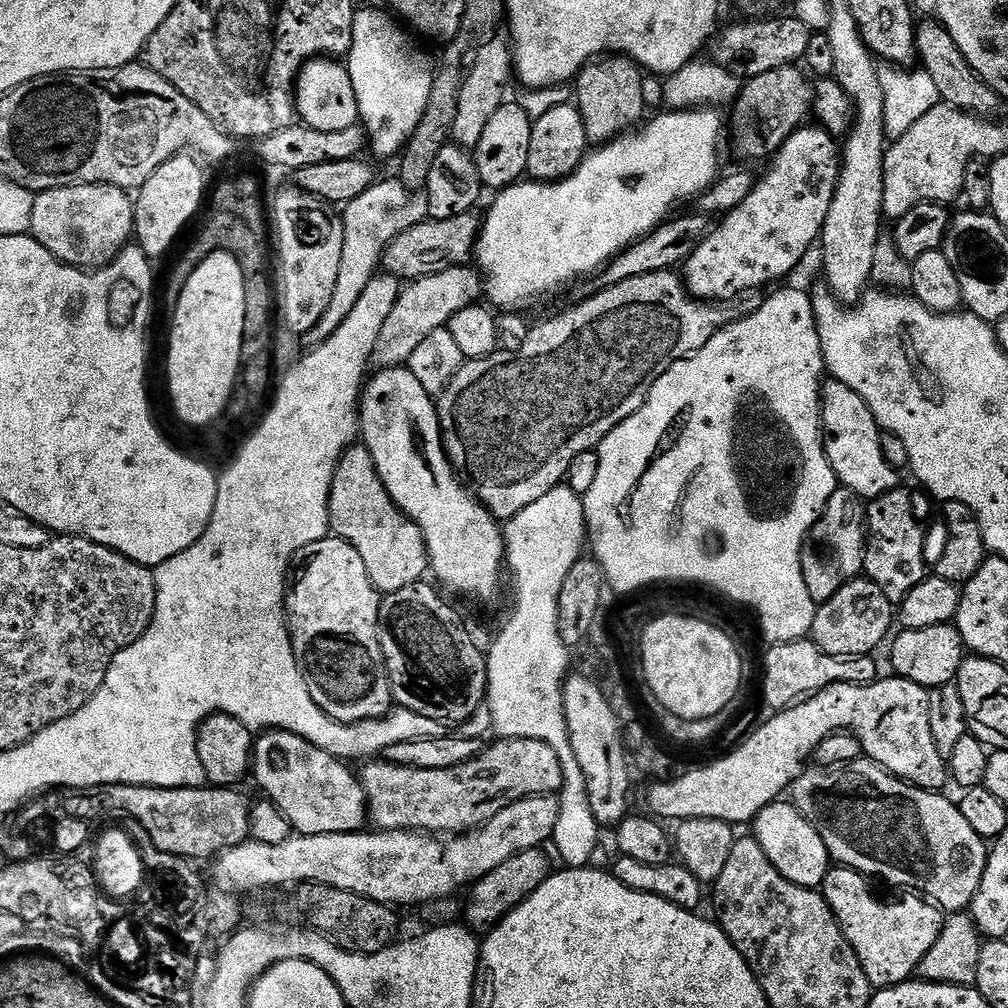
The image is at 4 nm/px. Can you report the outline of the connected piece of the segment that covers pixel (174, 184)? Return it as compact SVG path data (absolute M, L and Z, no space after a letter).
M181 154L162 162L162 166L158 166L158 170L154 170L150 178L146 178L135 197L134 240L150 258L164 256L175 246L176 239L195 218L196 211L204 200L204 172L200 169L201 161L191 160L190 157L191 155Z

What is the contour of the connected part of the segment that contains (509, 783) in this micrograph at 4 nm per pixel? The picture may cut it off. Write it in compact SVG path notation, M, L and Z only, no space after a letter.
M503 738L483 749L474 757L457 768L450 770L418 770L417 768L400 768L389 764L387 760L377 759L377 764L368 764L362 771L364 792L368 796L368 815L371 823L380 830L419 830L429 834L463 834L473 831L480 825L490 822L494 814L506 810L514 802L527 796L547 796L559 793L564 786L564 771L558 754L530 738Z

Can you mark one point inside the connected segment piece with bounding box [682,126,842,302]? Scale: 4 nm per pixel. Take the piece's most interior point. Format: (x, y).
(766, 237)

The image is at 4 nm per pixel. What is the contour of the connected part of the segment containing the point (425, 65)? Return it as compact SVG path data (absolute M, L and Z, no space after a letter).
M361 7L357 11L346 67L350 82L354 82L354 94L358 98L360 111L359 123L370 141L370 152L372 148L376 156L396 158L403 153L426 112L434 64L404 33L405 25L391 11L381 8Z

